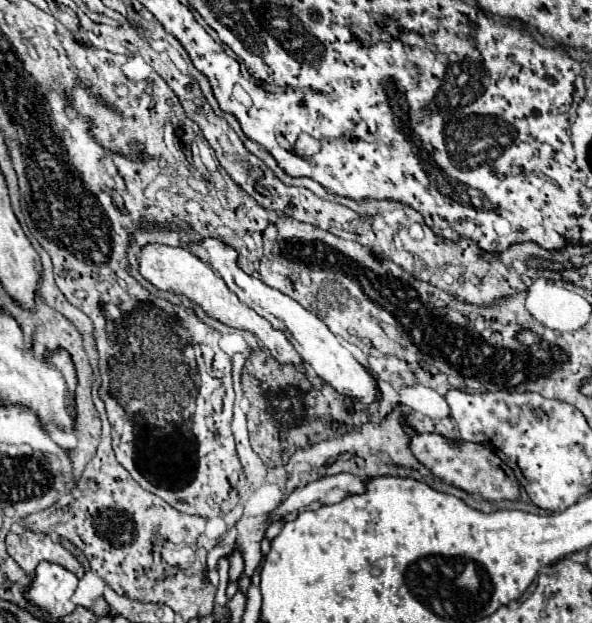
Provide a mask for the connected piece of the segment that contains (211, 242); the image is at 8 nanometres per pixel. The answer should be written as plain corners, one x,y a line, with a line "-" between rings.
205,239
201,241
201,249
205,251
205,257
209,261
209,265
223,277
223,281
227,283
227,287
237,293
237,297
249,305
253,311
257,311
261,317
265,317
267,321
271,321
271,325
275,329
281,329
287,339
293,343
293,347
299,351
299,355
305,359
305,363
309,363
313,367
313,371
327,381
337,393
351,397
355,403
363,403
363,405
371,405
373,401
377,401
377,379
369,373
369,369
355,357
351,355
349,347
345,343
341,343
331,331
329,327
309,309
301,307
295,299
283,295
277,289
267,287
265,283
261,283
259,279
243,273
237,265
237,251
231,247
225,247
219,239

